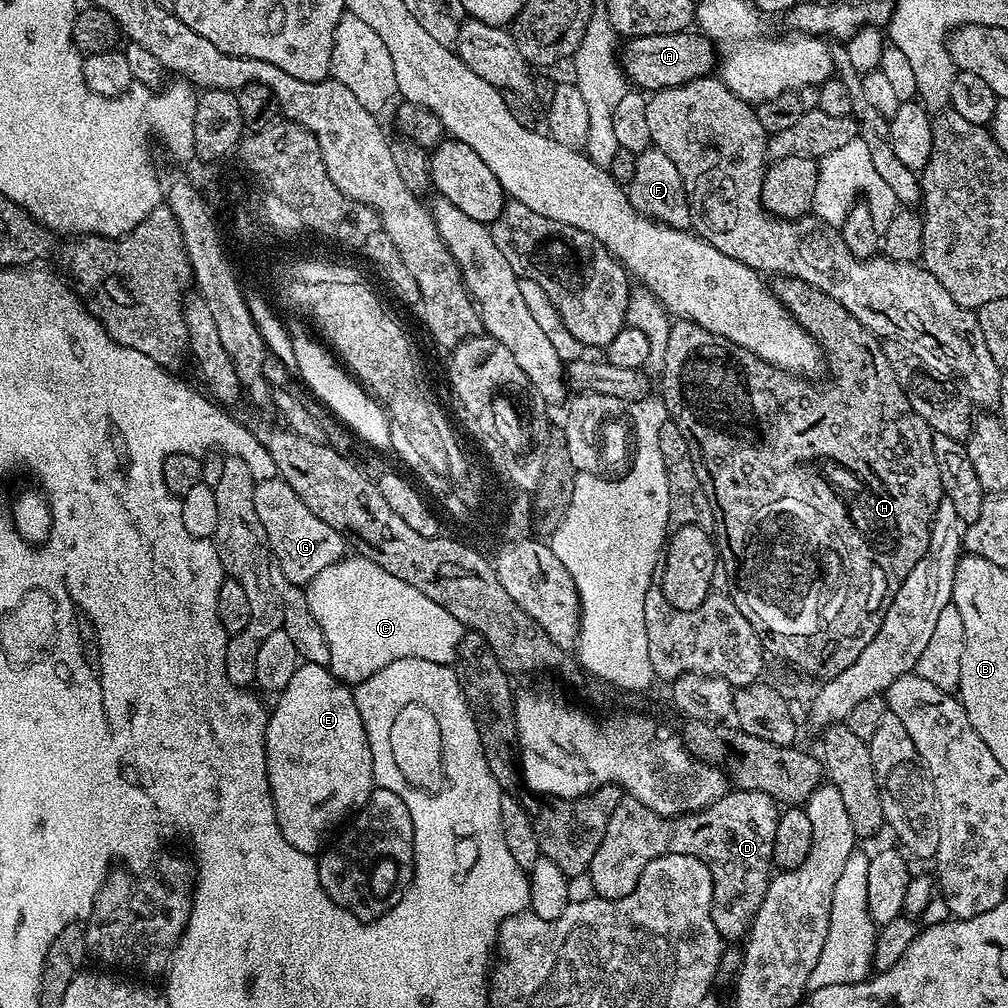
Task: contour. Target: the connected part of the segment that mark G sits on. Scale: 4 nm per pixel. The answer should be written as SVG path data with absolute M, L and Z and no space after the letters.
M257 480L254 490L254 514L258 514L258 522L262 522L262 530L266 530L269 553L275 563L282 566L282 574L290 578L290 582L306 586L326 566L337 564L346 555L346 541L339 532L334 531L318 514L310 514L310 506L290 490L285 480Z

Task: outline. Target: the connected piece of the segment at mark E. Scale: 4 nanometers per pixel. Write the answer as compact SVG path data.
M301 663L294 678L290 678L275 700L276 705L271 705L268 714L264 749L276 821L290 846L316 854L321 851L320 843L327 838L328 831L339 820L347 821L350 814L359 812L370 798L374 787L370 742L358 714L353 689L328 671L325 665Z

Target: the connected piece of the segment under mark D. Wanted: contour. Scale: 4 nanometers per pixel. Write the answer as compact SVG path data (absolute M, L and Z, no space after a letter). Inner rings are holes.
M732 790L709 808L686 816L654 814L650 806L642 806L642 802L625 795L618 806L614 806L614 814L608 816L606 834L590 862L587 874L599 899L617 900L626 898L626 894L636 889L642 870L646 870L654 858L670 854L698 858L712 875L713 905L720 906L727 900L737 904L736 912L715 913L717 930L722 934L733 932L743 937L749 931L752 917L760 909L774 868L774 830L778 830L780 814L777 801L764 792Z

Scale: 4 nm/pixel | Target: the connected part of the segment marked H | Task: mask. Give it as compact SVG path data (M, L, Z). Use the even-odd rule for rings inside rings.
M780 276L777 281L777 284L774 284L776 296L787 306L788 313L816 339L821 353L826 357L826 368L828 364L833 378L840 380L840 384L832 380L819 388L818 385L808 381L811 379L801 378L783 368L776 368L755 356L750 350L698 326L692 320L677 319L668 329L666 354L662 365L664 373L660 376L658 392L669 417L684 431L684 436L688 440L694 462L694 474L698 474L698 482L706 498L712 503L716 543L728 540L728 536L740 536L740 540L732 540L732 544L728 544L728 552L720 552L719 563L722 565L724 577L728 579L735 599L749 611L755 621L759 621L762 630L799 637L814 634L817 629L824 627L836 616L838 608L844 608L844 600L840 600L841 592L844 592L844 584L848 584L848 600L852 598L852 606L850 606L852 610L848 608L848 612L842 612L842 616L837 616L840 619L838 632L842 634L842 644L838 646L838 652L827 653L826 662L811 664L806 670L808 676L817 676L817 681L823 682L829 680L831 676L842 674L842 670L846 670L846 666L850 666L850 662L854 662L854 658L858 658L858 654L862 654L862 650L870 646L874 634L878 634L882 618L878 614L878 608L872 608L872 614L868 616L868 604L885 604L887 608L890 606L894 594L898 594L898 586L902 586L906 574L914 570L914 562L918 562L918 558L926 554L926 546L930 542L932 533L932 520L945 495L942 480L939 478L937 459L934 458L932 428L924 421L922 414L918 414L914 406L910 406L890 366L881 337L876 336L866 326L862 326L862 322L858 322L858 318L854 318L854 314L850 314L846 306L830 298L830 294L810 286L806 281L793 276ZM824 564L828 564L828 568L836 568L836 564L848 564L848 580L824 580L824 572L816 572L816 568L824 568Z

